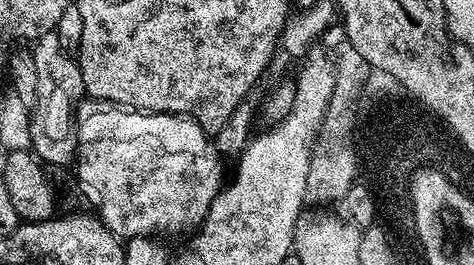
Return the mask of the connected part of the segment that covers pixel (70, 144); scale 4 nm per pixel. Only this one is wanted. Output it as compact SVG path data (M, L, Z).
M54 32L36 39L30 53L34 60L34 68L38 68L38 100L35 109L30 112L31 153L49 167L50 165L71 167L76 157L74 111L81 99L85 97L80 63L62 48Z

